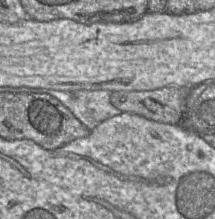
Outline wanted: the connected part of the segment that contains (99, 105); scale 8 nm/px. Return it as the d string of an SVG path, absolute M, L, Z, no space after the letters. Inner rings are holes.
M45 87L35 89L38 89L39 93L57 98L90 131L104 120L122 113L112 105L110 96L113 91L110 90L55 90Z

